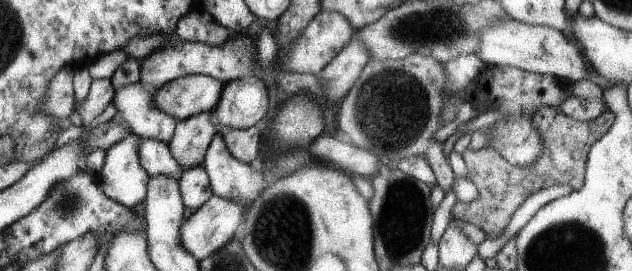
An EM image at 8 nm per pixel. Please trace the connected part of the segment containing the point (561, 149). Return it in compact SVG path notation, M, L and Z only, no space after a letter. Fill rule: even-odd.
M542 106L536 109L532 115L532 125L540 133L542 147L538 157L525 166L508 163L492 146L486 145L476 151L466 148L461 156L466 164L468 177L476 186L477 198L470 203L457 201L449 212L452 219L477 225L486 234L486 239L495 242L510 221L510 215L531 193L562 183L570 185L573 191L579 190L583 184L589 147L608 131L614 116L606 109L596 119L579 122L556 108Z

